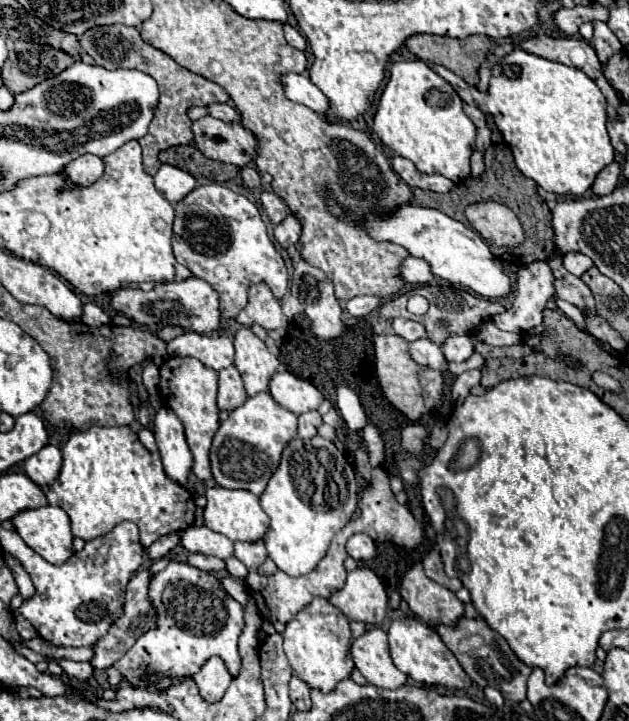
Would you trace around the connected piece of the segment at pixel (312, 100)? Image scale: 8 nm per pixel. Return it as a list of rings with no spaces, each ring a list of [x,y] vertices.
[[[287,74],[281,78],[283,88],[285,88],[285,96],[293,102],[305,104],[307,108],[311,108],[317,114],[327,114],[329,110],[329,98],[303,74]]]

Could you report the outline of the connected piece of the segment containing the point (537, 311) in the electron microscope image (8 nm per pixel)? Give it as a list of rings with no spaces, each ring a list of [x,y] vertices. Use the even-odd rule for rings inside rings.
[[[533,262],[521,266],[517,272],[515,302],[505,314],[495,316],[495,326],[507,332],[525,334],[541,324],[541,312],[553,298],[553,274],[547,262]]]

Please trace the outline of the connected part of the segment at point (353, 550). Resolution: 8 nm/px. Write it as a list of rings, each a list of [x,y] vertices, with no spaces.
[[[355,534],[347,540],[347,554],[353,560],[369,560],[375,554],[375,544],[367,534]]]

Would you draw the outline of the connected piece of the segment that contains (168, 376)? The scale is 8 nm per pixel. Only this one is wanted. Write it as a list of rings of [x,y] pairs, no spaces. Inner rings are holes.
[[[167,358],[163,366],[159,368],[161,380],[159,380],[159,390],[163,396],[165,406],[169,406],[179,420],[183,422],[187,444],[193,454],[193,474],[199,480],[209,480],[211,478],[211,466],[209,466],[209,448],[213,434],[219,428],[219,408],[217,408],[217,372],[213,368],[203,366],[195,358]]]

